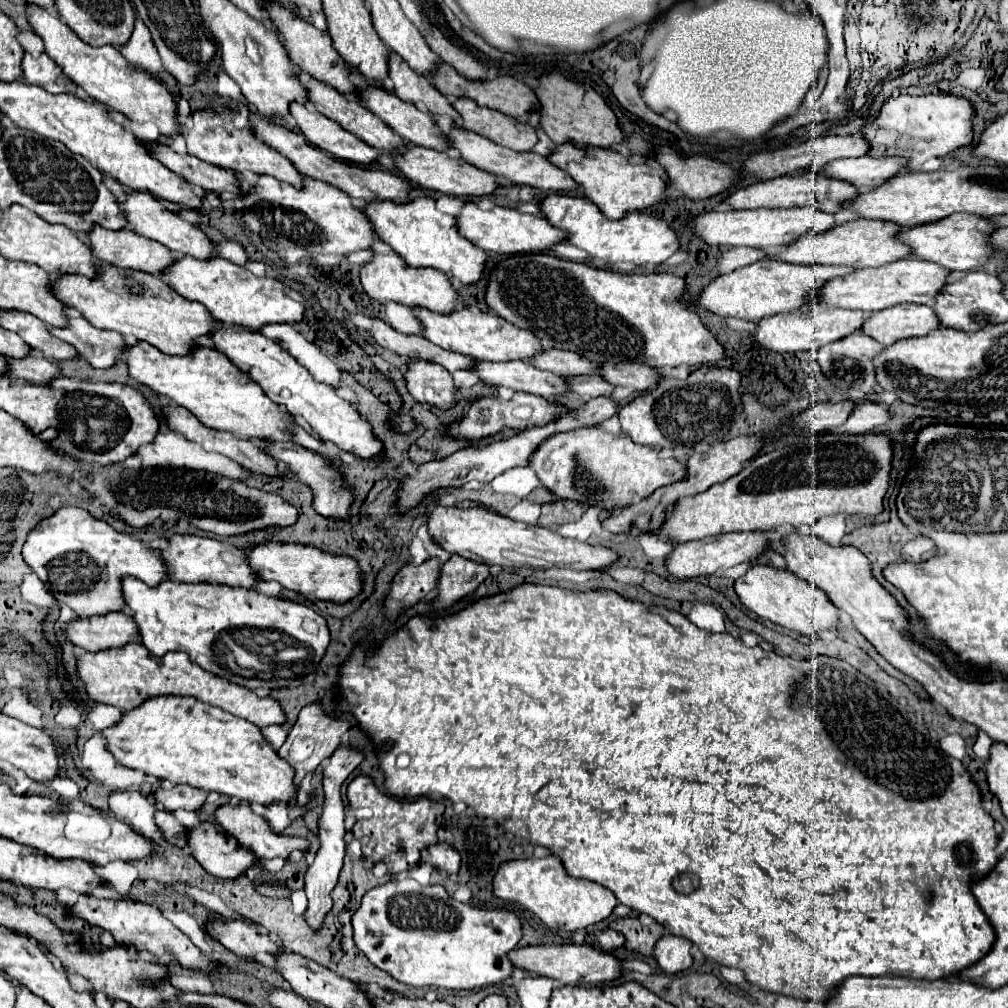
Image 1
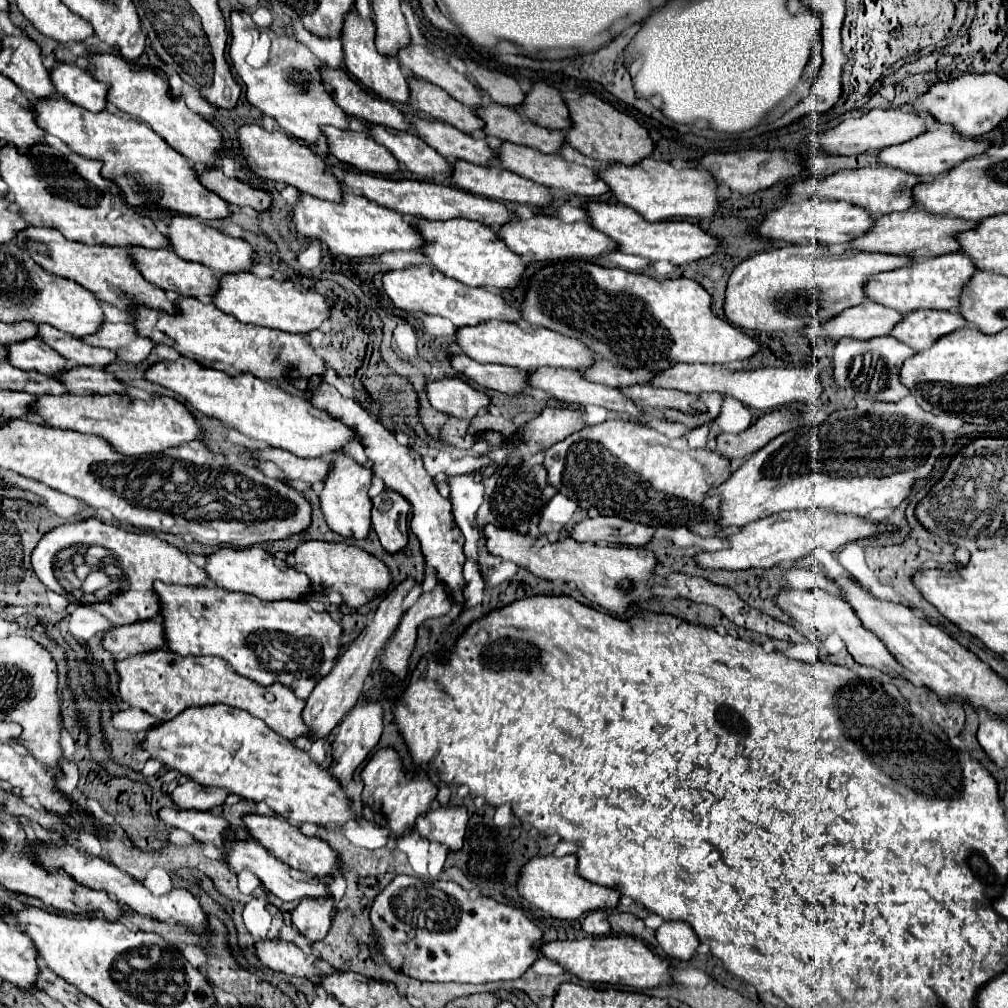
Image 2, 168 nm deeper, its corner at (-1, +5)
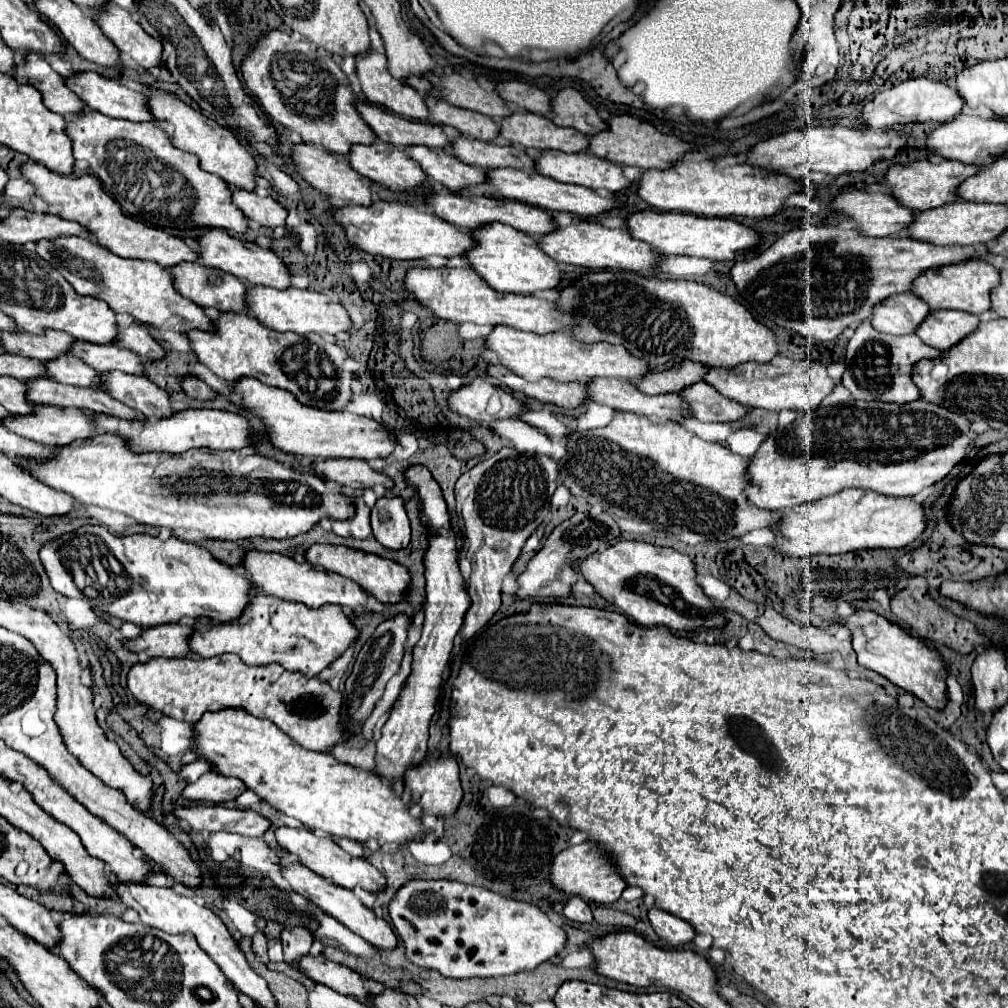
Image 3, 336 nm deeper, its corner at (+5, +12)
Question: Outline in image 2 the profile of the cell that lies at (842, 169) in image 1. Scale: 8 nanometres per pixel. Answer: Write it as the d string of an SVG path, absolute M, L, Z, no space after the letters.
M935 125L935 127L931 127L929 131L925 131L923 135L915 137L915 139L909 139L905 143L881 149L877 153L877 161L883 167L899 169L899 171L905 171L905 173L911 173L911 175L935 177L935 175L951 169L953 165L957 165L957 163L961 163L961 161L965 161L973 155L979 155L987 149L989 149L987 141L975 141L971 137L961 137L951 129L951 125Z

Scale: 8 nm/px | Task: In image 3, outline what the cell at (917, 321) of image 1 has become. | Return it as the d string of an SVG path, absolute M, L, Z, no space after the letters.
M933 310L917 328L917 336L937 350L949 350L953 344L959 344L965 336L969 336L969 332L975 332L977 324L977 316L969 312Z

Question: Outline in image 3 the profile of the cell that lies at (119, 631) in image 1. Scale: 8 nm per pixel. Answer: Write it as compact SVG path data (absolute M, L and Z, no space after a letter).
M163 624L143 630L141 638L129 640L127 648L137 654L149 654L151 658L183 658L191 654L189 636L193 634L191 626L183 624Z

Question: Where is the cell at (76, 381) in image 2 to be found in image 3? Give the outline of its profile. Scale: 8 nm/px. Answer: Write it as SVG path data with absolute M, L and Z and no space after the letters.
M107 372L103 376L103 390L115 400L131 406L147 418L169 418L175 410L171 406L167 390L159 388L145 376L133 376L125 372Z

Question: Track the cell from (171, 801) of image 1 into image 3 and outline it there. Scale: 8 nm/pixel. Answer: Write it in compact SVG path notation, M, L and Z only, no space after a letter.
M207 772L197 782L189 782L183 796L197 802L223 804L235 800L245 790L247 790L245 784L241 784L241 780L237 780L235 776L221 776L219 772Z

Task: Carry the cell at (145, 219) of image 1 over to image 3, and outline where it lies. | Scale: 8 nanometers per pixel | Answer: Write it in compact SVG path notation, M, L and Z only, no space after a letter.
M205 230L197 242L201 246L199 262L203 266L233 274L233 276L249 282L251 286L269 286L269 288L277 288L277 290L291 288L291 272L289 272L287 264L271 250L265 250L253 242L233 238L221 230Z

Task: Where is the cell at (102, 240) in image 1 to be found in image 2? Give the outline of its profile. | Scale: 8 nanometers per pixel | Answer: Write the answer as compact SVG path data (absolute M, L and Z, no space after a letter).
M129 247L129 255L133 259L135 269L139 269L139 273L143 275L143 279L147 279L149 283L165 289L165 291L173 291L177 295L189 295L189 297L197 297L203 303L211 301L211 295L217 289L217 273L213 273L209 267L203 267L199 263L191 263L185 259L179 259L175 255L173 249L159 249L159 251L147 251L147 247Z

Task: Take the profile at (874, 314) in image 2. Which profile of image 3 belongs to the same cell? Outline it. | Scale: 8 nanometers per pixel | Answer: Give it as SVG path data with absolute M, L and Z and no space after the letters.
M895 294L875 306L871 322L885 334L913 334L925 316L929 316L929 310L929 304L925 304L917 294Z

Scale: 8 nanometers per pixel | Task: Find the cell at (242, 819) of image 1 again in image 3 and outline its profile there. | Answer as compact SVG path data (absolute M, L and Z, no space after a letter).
M289 826L277 828L275 834L277 834L277 842L279 842L281 848L285 848L291 854L297 854L305 862L305 866L311 868L321 878L331 880L333 884L337 884L341 888L347 888L347 890L353 890L355 886L363 888L365 892L373 892L373 894L385 890L385 884L387 884L385 876L375 866L371 866L367 860L359 860L359 858L349 856L331 836L327 836L327 834L317 836L311 830L295 830L295 828L289 828Z

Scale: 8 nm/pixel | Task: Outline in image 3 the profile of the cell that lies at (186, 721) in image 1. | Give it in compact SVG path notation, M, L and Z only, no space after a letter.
M223 710L223 712L207 712L195 724L195 728L197 728L195 748L215 766L217 772L243 780L249 790L253 790L257 796L269 802L275 810L297 818L309 830L321 830L331 836L349 838L357 842L377 840L379 846L385 846L385 844L405 846L427 834L421 818L417 816L413 818L411 806L405 804L393 792L387 780L383 780L375 772L359 770L349 764L343 764L331 754L303 748L269 720L249 716L245 710Z

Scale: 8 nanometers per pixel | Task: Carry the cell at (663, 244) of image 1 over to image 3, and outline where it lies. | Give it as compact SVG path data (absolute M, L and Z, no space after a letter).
M635 212L629 216L627 224L629 232L647 244L651 244L661 254L675 254L675 256L699 256L709 260L733 260L735 256L743 254L745 250L751 250L759 244L759 234L729 218L703 218L695 214L665 214L665 212Z

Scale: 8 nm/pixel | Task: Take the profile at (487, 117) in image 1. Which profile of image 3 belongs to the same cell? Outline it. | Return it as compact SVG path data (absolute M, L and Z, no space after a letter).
M513 112L513 116L503 118L501 122L501 136L505 136L509 142L535 148L535 150L561 150L561 152L585 152L589 148L589 136L573 130L553 124L549 118L531 114L531 112Z

